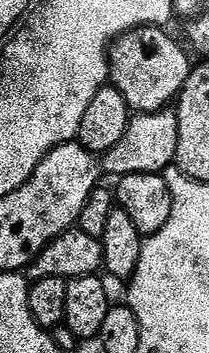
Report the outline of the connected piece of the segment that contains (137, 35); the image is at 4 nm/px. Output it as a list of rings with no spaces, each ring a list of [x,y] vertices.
[[[141,25],[117,37],[108,50],[109,84],[124,95],[124,103],[135,114],[155,113],[177,102],[178,93],[190,74],[191,54],[185,48],[182,50],[166,32],[156,25]]]

